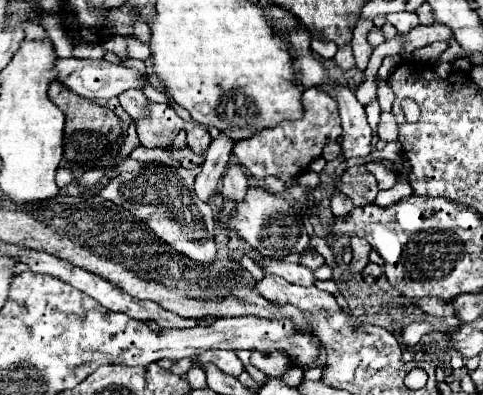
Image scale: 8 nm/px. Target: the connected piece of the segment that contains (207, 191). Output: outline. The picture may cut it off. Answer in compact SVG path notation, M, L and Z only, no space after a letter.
M220 134L206 150L206 162L202 164L200 174L196 176L196 196L202 202L208 202L210 196L218 192L218 182L228 166L228 156L234 144L236 142L230 140L226 134Z

